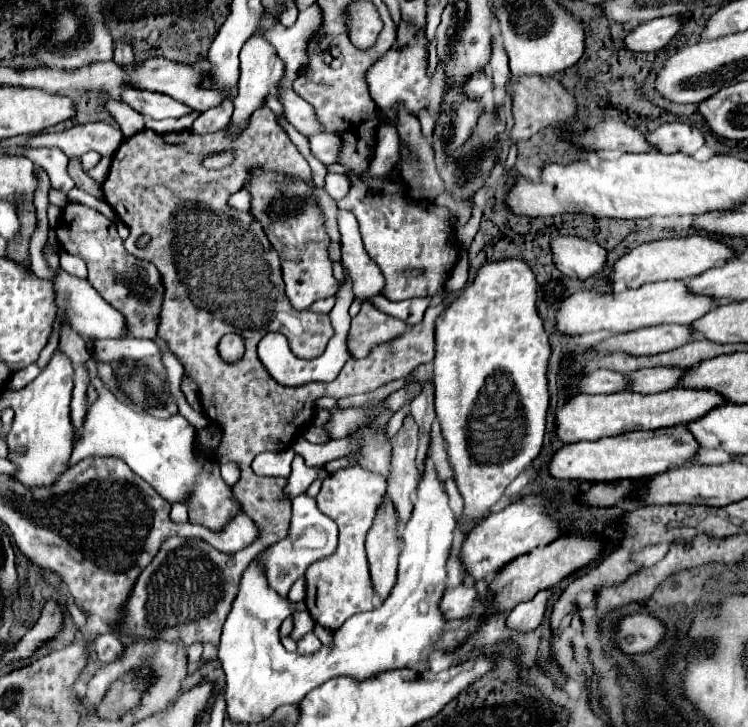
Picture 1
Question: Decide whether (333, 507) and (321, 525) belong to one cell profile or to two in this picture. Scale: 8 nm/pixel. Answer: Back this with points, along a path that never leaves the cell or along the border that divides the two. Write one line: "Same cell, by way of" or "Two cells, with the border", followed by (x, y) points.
Two cells, with the border (311, 564), (331, 555), (332, 551), (336, 550), (338, 544), (338, 526), (329, 516), (319, 510), (316, 498)

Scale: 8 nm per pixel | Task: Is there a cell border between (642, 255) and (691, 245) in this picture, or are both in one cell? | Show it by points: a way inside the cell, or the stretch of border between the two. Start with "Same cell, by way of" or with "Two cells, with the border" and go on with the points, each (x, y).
Same cell, by way of (666, 252)

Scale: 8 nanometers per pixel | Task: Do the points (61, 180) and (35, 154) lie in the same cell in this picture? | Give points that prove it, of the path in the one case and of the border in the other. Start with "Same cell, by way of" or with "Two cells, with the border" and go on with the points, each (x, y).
Same cell, by way of (51, 165)

